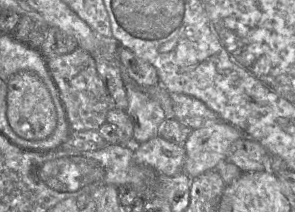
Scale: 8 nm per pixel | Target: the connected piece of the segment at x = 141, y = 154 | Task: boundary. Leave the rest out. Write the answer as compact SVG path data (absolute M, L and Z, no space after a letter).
M159 135L134 145L134 160L160 174L175 176L183 172L186 151L183 145L169 142Z

